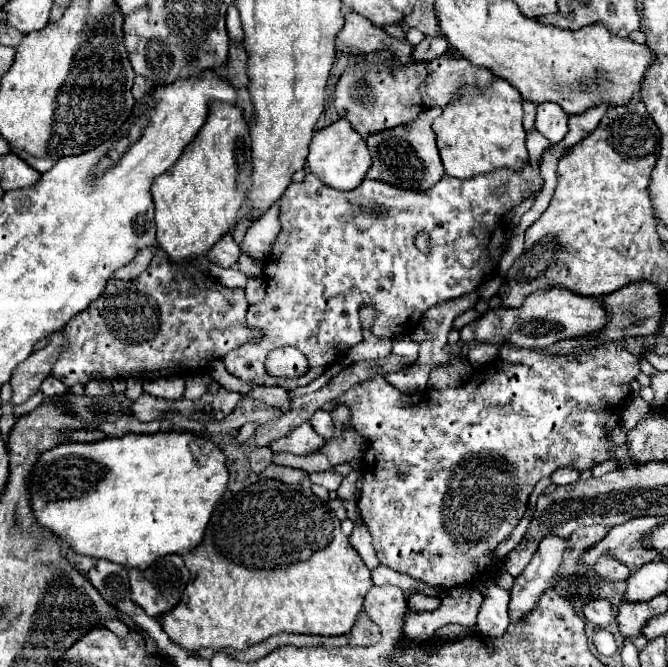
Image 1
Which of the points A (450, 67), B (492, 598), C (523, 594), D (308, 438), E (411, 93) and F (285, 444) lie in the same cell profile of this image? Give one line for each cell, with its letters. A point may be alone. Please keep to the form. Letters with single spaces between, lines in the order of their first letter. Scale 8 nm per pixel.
A
B
C
D F
E

